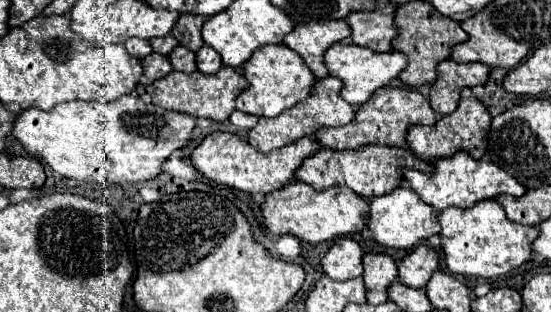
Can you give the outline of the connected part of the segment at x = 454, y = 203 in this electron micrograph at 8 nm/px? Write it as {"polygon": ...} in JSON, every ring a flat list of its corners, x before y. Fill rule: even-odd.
{"polygon":[[459,151,459,153,455,153,453,157,447,157,447,159,439,159,435,163,435,171,433,173,421,173,421,171,415,171,415,169,407,169,405,171,405,181,411,185,411,189,425,203,435,207,437,211,443,211,447,207,467,209,467,207,473,207,475,203,479,203,483,199,493,199,497,195,515,195,515,197,521,197,527,191,507,171,501,171,501,167,493,165,487,159,475,161,465,151]]}

